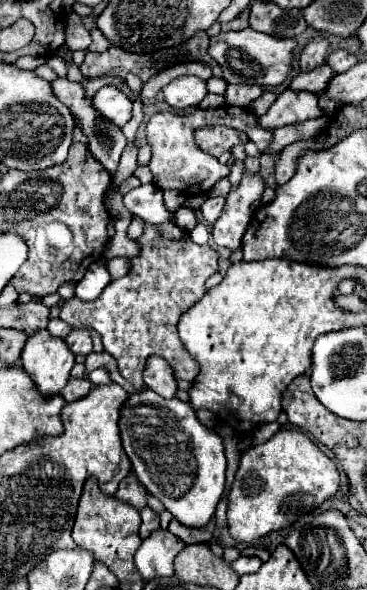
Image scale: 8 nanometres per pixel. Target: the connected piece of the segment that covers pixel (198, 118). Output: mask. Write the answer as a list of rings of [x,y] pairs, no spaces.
[[[220,105],[218,109],[196,109],[194,113],[178,115],[170,111],[160,111],[150,117],[146,125],[146,137],[148,145],[152,147],[152,161],[150,161],[150,171],[154,175],[154,185],[164,189],[176,189],[182,191],[186,197],[196,197],[206,193],[216,181],[225,178],[230,173],[231,167],[222,164],[212,157],[206,155],[194,141],[194,131],[206,125],[228,125],[242,129],[248,133],[248,137],[272,137],[272,131],[258,127],[258,119],[250,109],[238,109],[230,105]]]

